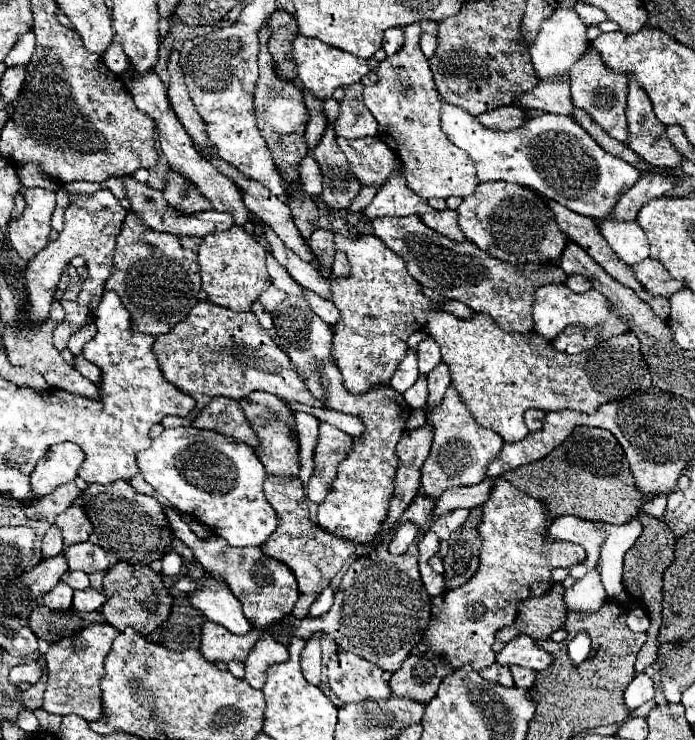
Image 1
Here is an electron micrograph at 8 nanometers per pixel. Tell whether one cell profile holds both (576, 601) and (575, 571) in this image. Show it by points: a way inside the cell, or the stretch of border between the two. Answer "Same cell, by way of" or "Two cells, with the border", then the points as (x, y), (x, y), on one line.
Two cells, with the border (576, 581), (577, 579), (582, 579), (583, 577), (585, 577), (585, 575), (587, 575), (589, 571), (593, 571), (593, 569), (597, 568)

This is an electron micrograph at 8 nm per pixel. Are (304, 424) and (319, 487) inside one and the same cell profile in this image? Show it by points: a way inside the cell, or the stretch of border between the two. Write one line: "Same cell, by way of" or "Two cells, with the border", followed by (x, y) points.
Two cells, with the border (304, 484), (307, 484), (307, 481), (311, 478), (314, 469), (313, 455), (315, 445), (317, 444), (317, 437), (319, 436), (320, 422)

